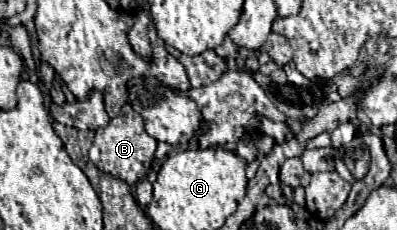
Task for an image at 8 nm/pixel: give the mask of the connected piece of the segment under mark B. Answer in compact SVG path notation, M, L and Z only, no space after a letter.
M125 104L105 128L95 130L95 138L89 150L89 160L103 172L109 172L115 178L125 180L129 186L137 184L139 180L147 178L153 162L153 152L155 152L157 140L147 136L143 128L143 118L131 108L131 104Z

